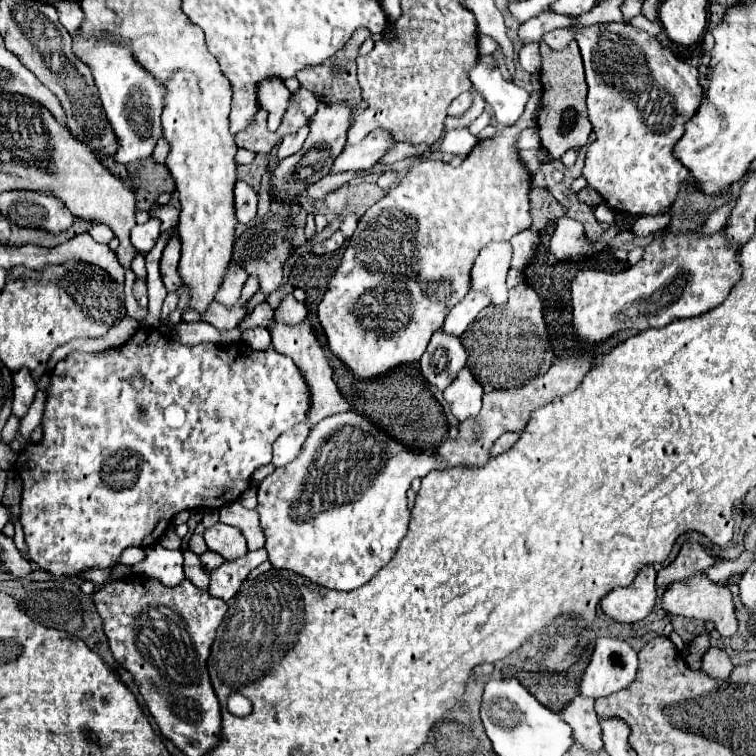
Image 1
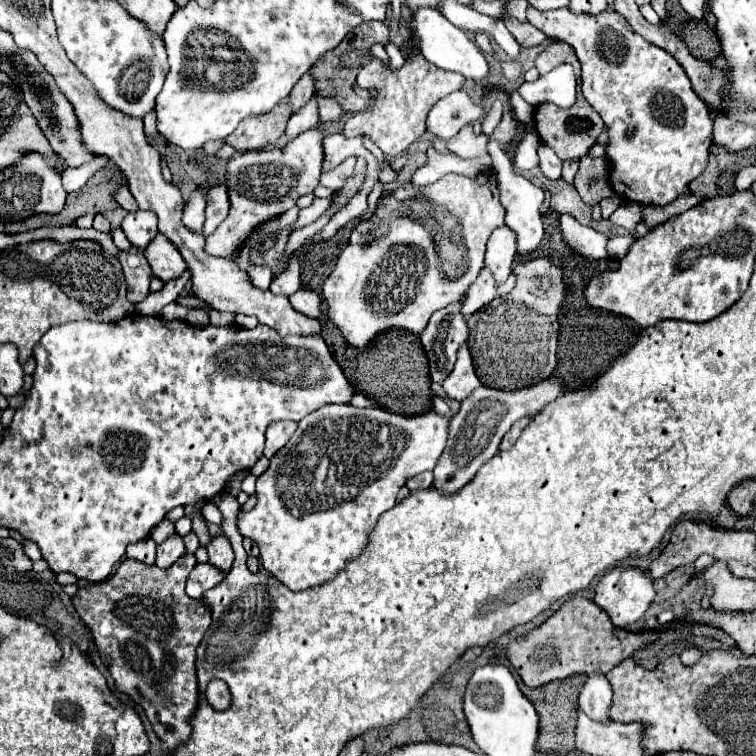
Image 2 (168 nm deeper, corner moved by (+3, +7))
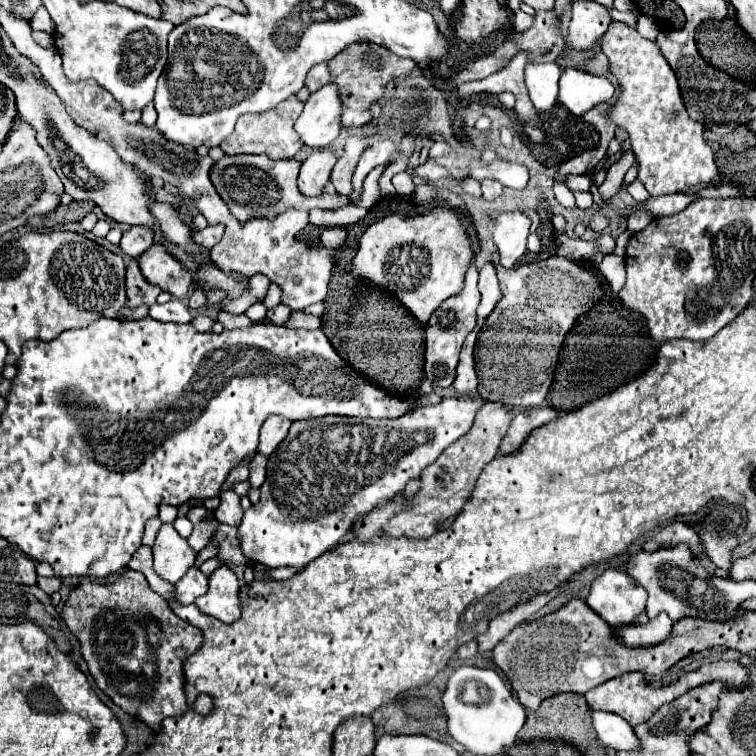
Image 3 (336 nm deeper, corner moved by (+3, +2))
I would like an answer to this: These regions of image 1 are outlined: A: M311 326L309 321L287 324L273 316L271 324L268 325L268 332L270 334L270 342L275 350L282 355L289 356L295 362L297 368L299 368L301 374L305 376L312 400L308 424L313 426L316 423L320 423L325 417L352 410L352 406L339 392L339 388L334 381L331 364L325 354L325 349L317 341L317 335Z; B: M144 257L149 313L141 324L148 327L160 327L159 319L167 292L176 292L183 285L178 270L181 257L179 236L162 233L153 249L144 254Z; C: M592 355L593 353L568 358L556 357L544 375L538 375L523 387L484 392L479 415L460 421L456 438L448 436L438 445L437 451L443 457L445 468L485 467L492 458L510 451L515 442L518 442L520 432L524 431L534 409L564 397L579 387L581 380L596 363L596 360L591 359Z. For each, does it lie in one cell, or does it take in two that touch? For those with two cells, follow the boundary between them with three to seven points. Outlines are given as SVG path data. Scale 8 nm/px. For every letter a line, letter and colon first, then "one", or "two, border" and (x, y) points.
A: one
B: two, border (170, 236), (164, 244), (158, 260), (160, 278), (168, 291)
C: two, border (519, 432), (505, 432), (490, 448), (489, 454), (492, 457)

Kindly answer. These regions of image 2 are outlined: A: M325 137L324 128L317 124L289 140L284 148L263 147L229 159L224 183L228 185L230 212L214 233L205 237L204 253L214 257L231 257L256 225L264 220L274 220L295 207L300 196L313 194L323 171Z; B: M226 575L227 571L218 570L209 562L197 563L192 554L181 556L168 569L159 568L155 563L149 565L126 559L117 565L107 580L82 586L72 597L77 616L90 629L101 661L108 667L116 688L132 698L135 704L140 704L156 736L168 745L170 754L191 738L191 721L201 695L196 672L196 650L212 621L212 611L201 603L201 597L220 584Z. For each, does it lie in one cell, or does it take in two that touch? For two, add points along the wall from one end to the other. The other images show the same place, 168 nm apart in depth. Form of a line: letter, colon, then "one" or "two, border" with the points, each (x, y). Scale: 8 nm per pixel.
A: one
B: two, border (196, 562), (188, 572), (184, 590), (193, 598), (200, 600)

